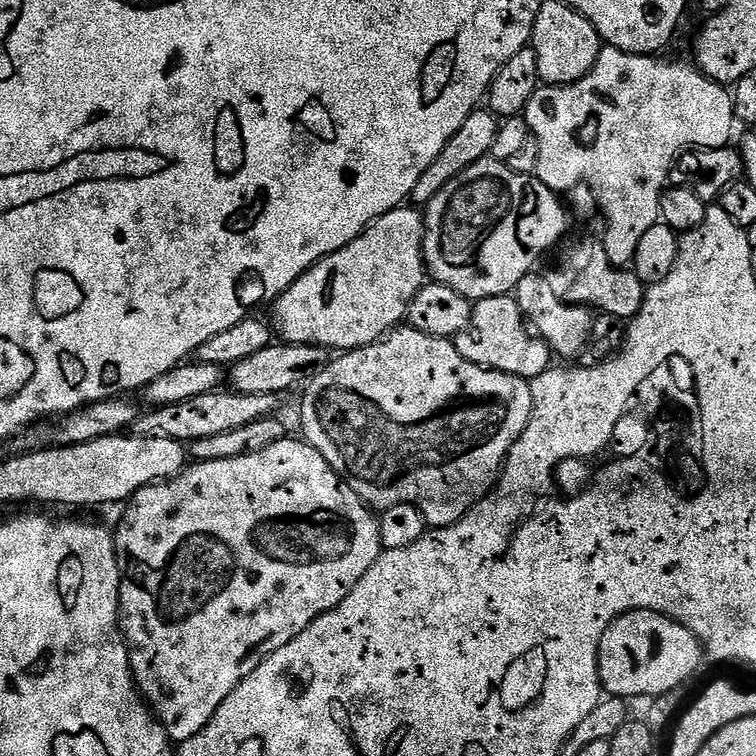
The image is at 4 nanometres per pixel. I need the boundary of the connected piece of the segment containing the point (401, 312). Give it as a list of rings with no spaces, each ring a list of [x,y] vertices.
[[[401,206],[375,220],[354,242],[322,258],[271,305],[274,332],[285,344],[317,344],[343,354],[365,348],[388,335],[407,317],[408,307],[426,283],[424,218],[416,206]]]

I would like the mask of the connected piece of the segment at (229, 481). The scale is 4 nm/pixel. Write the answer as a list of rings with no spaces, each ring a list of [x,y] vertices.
[[[285,438],[258,450],[258,454],[246,454],[238,458],[221,460],[202,460],[185,467],[179,476],[138,490],[127,501],[120,520],[120,529],[115,529],[116,558],[120,561],[120,626],[124,642],[132,658],[132,675],[136,677],[136,686],[152,709],[168,737],[177,745],[182,745],[194,734],[201,732],[214,718],[218,706],[226,702],[229,694],[249,676],[260,663],[274,650],[282,650],[286,642],[298,638],[322,614],[334,610],[358,586],[358,582],[374,566],[380,557],[380,521],[377,513],[365,504],[340,475],[333,470],[330,462],[314,450],[303,439]]]

